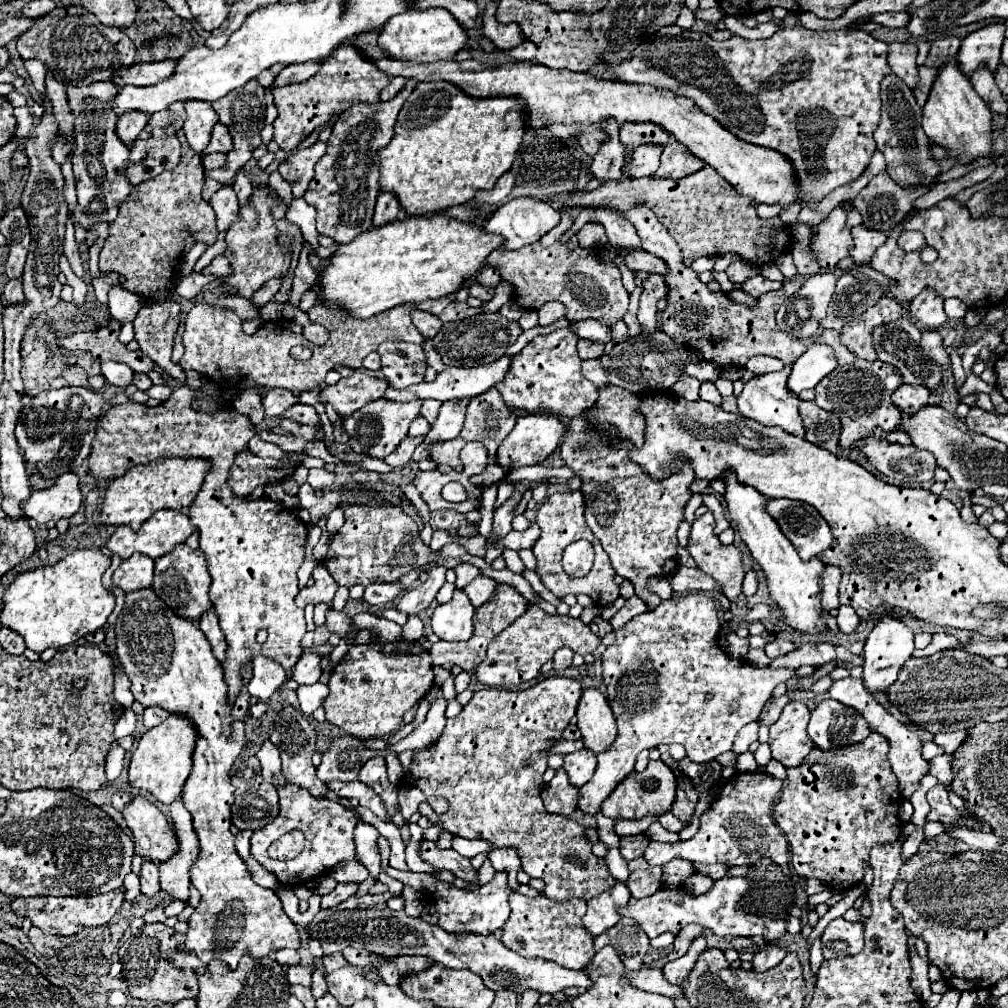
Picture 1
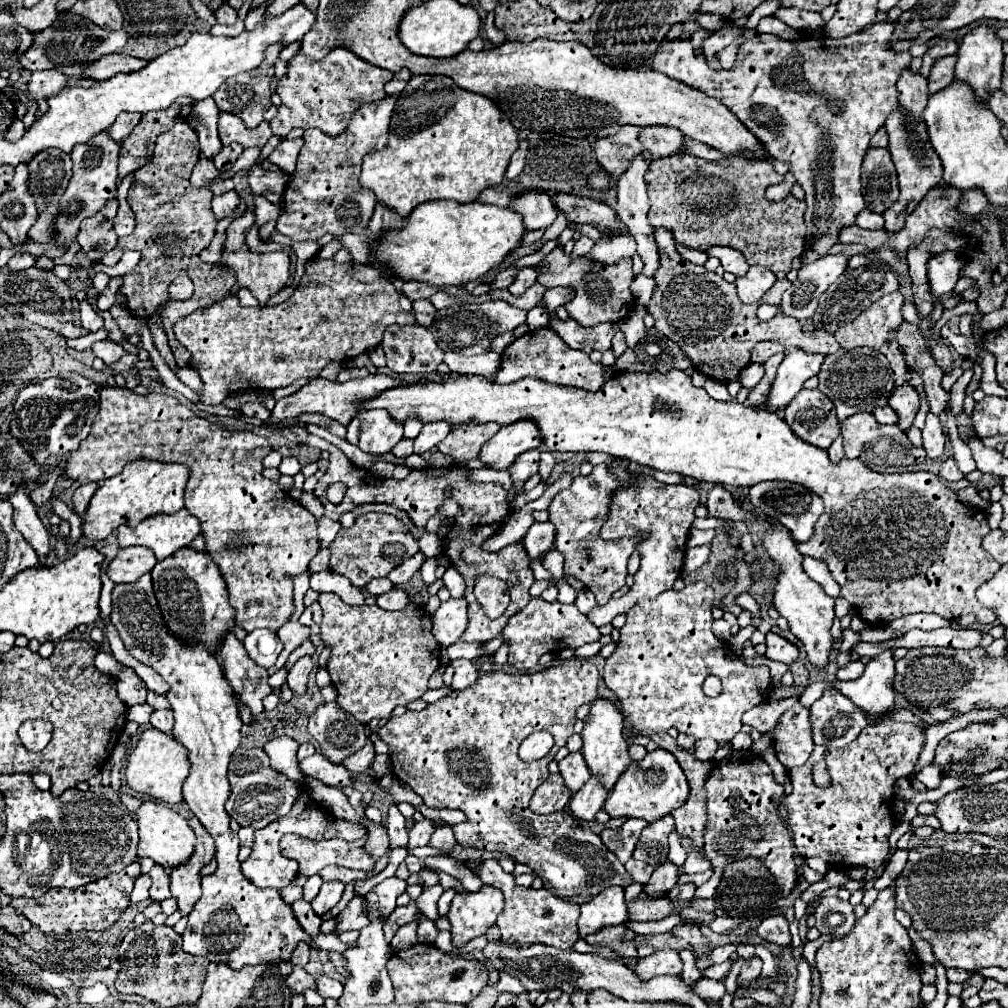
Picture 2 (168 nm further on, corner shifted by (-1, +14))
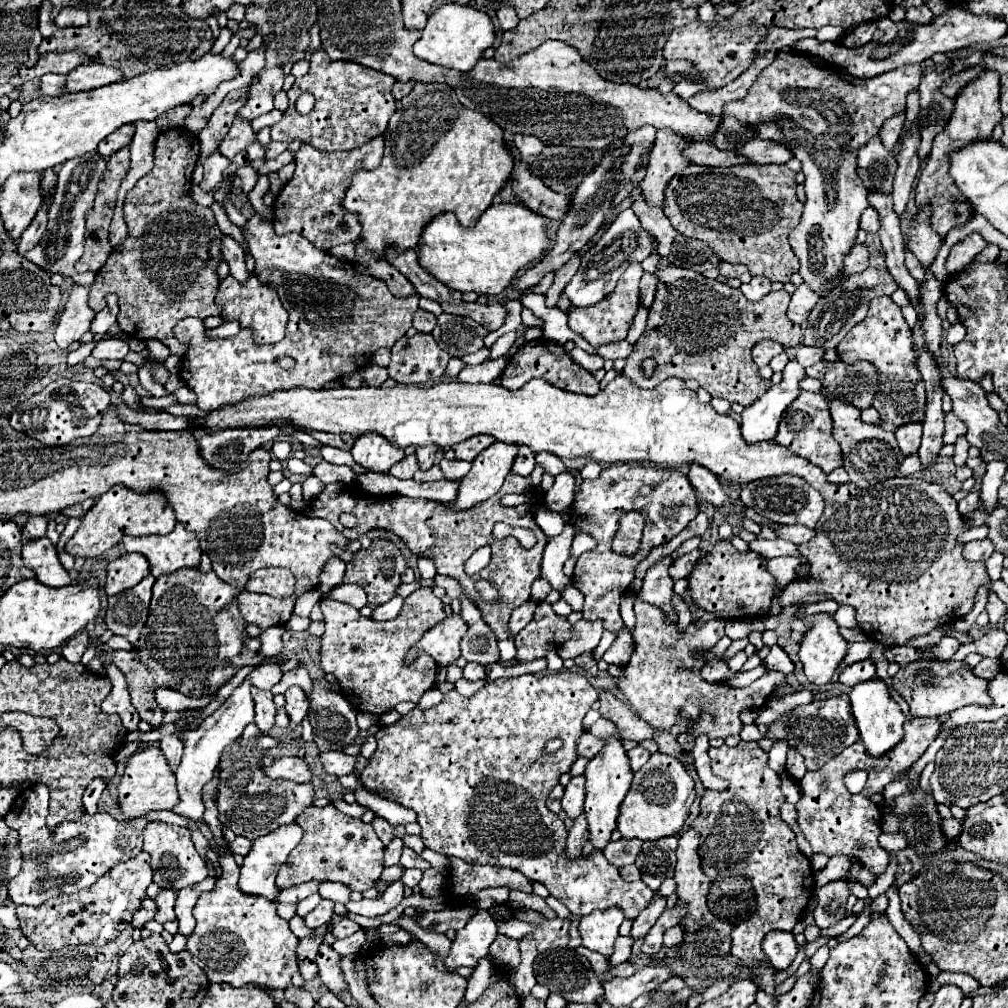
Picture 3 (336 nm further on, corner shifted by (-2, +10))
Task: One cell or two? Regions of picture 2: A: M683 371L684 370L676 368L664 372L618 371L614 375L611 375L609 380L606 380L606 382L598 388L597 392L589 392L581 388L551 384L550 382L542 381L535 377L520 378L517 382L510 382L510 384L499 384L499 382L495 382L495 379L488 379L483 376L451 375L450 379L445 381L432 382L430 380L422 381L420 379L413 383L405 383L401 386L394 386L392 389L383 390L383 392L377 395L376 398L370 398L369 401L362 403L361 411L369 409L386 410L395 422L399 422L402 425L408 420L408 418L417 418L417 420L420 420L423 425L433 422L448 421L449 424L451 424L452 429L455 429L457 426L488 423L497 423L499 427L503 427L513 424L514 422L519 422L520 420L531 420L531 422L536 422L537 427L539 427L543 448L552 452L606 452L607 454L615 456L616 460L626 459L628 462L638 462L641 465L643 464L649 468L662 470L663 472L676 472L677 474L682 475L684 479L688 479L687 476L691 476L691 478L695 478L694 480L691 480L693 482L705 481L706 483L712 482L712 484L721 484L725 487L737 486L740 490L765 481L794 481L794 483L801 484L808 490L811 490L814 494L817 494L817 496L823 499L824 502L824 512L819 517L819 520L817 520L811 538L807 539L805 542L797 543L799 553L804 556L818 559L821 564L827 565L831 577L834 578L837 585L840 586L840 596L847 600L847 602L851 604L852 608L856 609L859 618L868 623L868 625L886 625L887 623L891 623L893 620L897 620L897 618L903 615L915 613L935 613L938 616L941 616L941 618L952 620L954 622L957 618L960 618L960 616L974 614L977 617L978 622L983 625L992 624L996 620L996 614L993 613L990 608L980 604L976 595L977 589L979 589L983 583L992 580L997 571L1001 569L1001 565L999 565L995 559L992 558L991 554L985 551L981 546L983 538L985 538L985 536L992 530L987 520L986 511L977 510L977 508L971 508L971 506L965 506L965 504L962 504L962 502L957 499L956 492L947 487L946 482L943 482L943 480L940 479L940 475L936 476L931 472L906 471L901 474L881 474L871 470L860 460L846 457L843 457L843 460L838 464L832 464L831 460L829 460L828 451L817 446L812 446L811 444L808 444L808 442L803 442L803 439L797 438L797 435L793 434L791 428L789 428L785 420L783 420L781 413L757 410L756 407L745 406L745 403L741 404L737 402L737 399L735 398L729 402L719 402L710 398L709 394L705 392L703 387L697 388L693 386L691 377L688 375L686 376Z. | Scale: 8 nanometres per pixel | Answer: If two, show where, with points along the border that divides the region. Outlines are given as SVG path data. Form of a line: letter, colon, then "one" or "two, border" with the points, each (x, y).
A: one

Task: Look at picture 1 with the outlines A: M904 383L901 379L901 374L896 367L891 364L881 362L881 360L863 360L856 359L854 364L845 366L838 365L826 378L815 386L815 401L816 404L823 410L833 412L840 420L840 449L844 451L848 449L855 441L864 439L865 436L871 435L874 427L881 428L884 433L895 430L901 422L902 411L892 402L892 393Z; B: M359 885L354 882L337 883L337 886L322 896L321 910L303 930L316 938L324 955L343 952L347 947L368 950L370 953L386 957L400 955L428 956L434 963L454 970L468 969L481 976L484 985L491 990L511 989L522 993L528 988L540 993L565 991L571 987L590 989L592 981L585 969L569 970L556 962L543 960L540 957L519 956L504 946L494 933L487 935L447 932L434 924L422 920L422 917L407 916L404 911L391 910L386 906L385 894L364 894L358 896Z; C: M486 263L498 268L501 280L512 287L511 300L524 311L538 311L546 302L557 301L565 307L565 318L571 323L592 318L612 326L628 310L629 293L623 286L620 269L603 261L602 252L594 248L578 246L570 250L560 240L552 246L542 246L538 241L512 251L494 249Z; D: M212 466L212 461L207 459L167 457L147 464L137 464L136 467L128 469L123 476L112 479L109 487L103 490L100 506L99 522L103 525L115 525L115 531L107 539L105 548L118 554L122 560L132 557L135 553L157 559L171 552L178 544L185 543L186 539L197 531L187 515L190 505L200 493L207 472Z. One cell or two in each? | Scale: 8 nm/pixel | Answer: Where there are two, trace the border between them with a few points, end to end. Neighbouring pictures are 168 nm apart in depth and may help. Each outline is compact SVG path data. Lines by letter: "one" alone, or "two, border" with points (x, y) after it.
A: one
B: two, border (355, 894), (353, 893), (334, 907), (321, 909)
C: one
D: two, border (186, 514), (166, 507), (157, 510), (137, 529), (126, 523), (115, 527)

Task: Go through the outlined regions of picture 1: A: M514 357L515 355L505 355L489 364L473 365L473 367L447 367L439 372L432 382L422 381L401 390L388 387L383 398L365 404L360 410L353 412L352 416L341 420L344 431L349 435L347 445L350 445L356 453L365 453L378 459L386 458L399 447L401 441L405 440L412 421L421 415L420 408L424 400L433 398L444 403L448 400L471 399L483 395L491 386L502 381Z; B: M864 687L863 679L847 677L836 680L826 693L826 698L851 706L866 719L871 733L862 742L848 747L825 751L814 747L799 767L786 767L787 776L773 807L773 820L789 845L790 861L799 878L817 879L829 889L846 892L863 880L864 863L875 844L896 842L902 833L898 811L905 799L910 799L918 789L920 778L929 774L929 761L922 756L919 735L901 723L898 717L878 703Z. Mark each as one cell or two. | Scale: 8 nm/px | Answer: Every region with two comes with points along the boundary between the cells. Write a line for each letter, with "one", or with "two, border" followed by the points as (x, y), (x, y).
A: two, border (383, 398), (405, 402), (418, 398), (422, 401)
B: two, border (871, 732), (876, 731), (887, 741), (886, 757), (896, 777), (898, 789), (905, 798)

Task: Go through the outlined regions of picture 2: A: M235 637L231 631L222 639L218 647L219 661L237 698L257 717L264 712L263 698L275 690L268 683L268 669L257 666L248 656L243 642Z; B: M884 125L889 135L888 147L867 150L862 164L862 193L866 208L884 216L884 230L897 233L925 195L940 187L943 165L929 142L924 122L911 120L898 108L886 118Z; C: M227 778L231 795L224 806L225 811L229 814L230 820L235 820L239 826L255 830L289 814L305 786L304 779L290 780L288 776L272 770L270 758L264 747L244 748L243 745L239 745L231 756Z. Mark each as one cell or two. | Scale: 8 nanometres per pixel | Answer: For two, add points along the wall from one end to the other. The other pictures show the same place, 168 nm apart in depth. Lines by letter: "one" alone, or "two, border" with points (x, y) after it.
A: one
B: two, border (888, 147), (887, 149), (897, 174), (899, 192), (882, 214)
C: one

